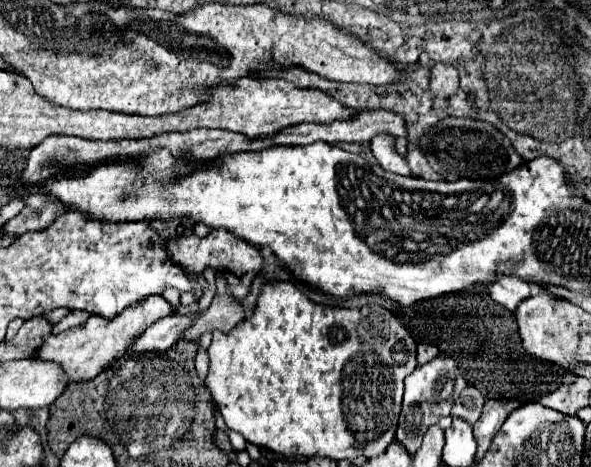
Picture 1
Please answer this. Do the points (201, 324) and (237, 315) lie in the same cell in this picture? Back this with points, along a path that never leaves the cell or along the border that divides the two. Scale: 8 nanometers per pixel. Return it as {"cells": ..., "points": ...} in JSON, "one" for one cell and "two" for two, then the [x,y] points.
{"cells":"one","points":[[219,310]]}

